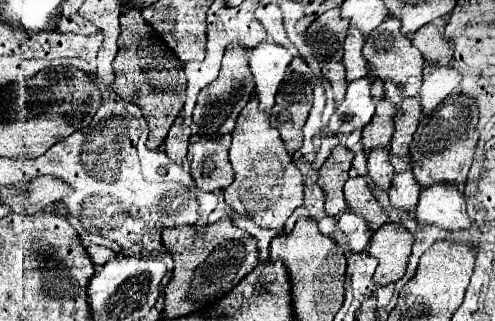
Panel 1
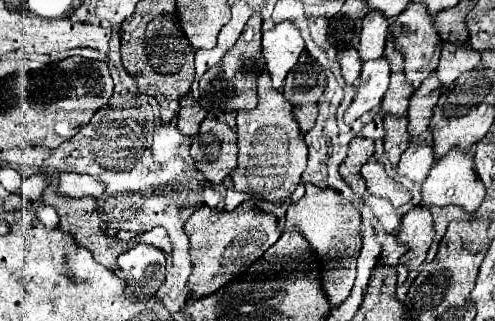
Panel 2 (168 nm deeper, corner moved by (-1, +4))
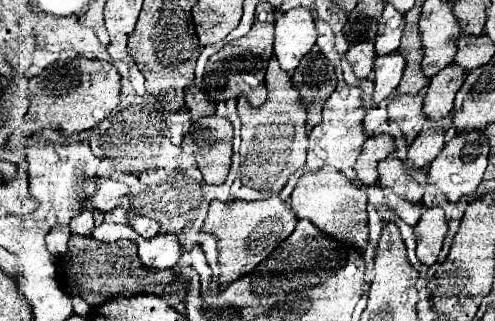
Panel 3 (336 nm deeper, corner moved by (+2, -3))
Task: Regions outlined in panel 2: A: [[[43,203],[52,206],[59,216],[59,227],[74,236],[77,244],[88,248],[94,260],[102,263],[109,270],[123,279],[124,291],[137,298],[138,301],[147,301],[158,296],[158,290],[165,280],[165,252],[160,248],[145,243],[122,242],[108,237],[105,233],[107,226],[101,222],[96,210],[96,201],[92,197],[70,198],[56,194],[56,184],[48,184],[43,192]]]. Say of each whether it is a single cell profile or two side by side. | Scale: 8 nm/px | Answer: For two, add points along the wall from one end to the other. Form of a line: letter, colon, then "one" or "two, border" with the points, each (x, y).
A: two, border (134, 243), (117, 257), (115, 270)

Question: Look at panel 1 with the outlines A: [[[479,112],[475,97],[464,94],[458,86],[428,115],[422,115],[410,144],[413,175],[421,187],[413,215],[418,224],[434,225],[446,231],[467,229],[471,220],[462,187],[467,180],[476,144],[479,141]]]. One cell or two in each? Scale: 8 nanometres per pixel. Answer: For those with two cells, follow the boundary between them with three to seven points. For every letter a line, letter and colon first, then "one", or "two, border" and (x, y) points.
A: two, border (461, 188), (454, 183), (440, 181), (421, 189)

